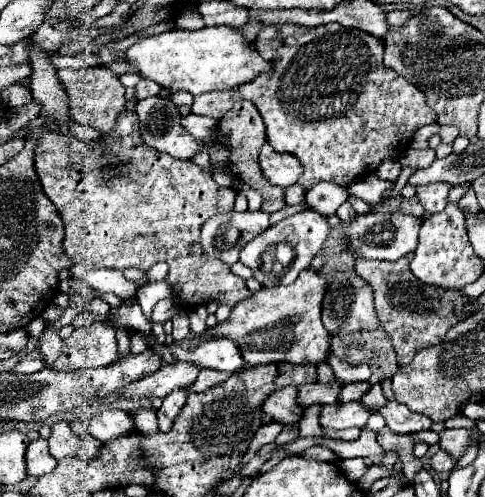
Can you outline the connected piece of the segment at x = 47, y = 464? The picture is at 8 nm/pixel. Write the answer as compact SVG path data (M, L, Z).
M43 438L29 444L27 454L25 454L25 462L27 462L27 474L37 476L37 478L53 472L53 468L57 466L57 460L49 454L47 440L43 440Z

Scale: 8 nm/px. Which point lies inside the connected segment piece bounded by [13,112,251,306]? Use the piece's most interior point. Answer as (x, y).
(123, 205)

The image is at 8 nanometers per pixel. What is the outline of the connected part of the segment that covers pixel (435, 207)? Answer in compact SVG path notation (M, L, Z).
M437 182L437 184L427 184L427 186L419 186L419 188L417 188L417 198L419 198L419 202L425 206L427 212L435 214L435 212L445 210L449 190L451 190L451 186L445 186L445 184L441 184L441 182Z

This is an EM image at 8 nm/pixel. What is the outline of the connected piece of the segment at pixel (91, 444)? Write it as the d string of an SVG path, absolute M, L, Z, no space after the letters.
M89 436L89 438L83 440L83 446L79 448L79 456L81 456L83 460L93 460L93 458L97 458L99 448L101 448L101 442L99 442L97 438Z

